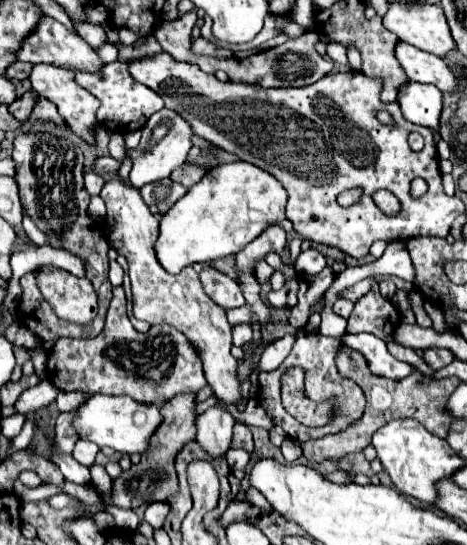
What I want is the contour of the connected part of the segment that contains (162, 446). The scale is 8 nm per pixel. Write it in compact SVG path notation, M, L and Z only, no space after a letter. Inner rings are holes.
M178 394L176 398L168 400L162 408L162 422L156 428L156 434L150 438L148 450L142 454L142 460L128 470L124 470L116 480L114 480L114 494L110 500L104 500L106 506L120 506L120 508L140 508L148 506L152 502L164 502L178 490L178 476L174 468L174 458L176 452L184 448L184 444L192 442L196 436L194 428L194 394Z

